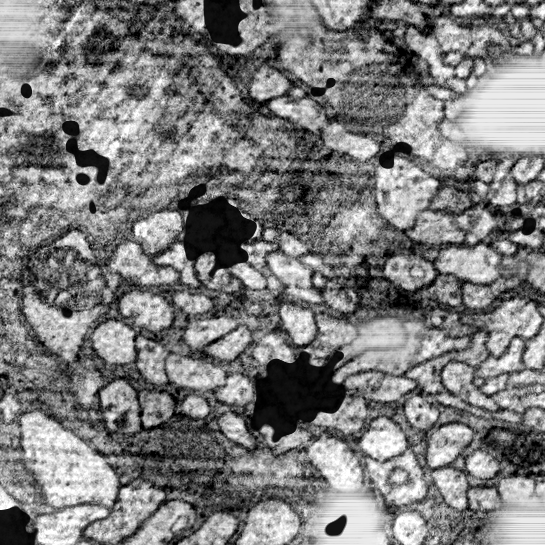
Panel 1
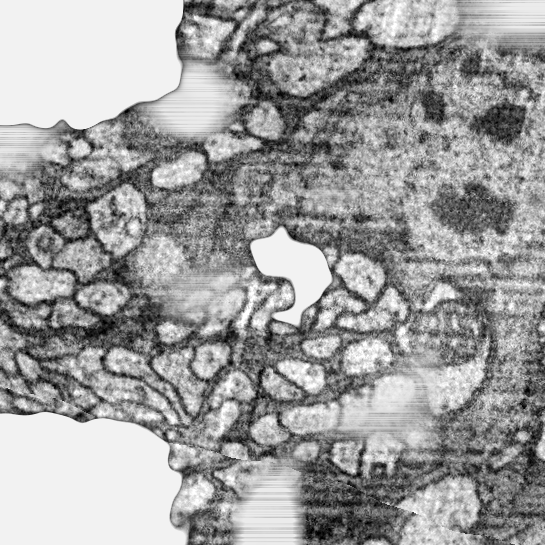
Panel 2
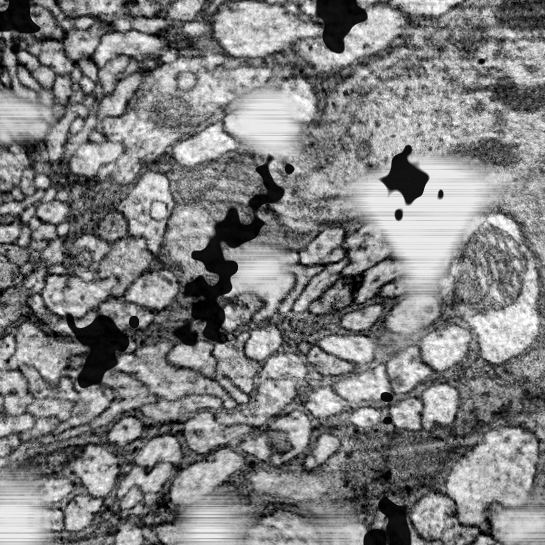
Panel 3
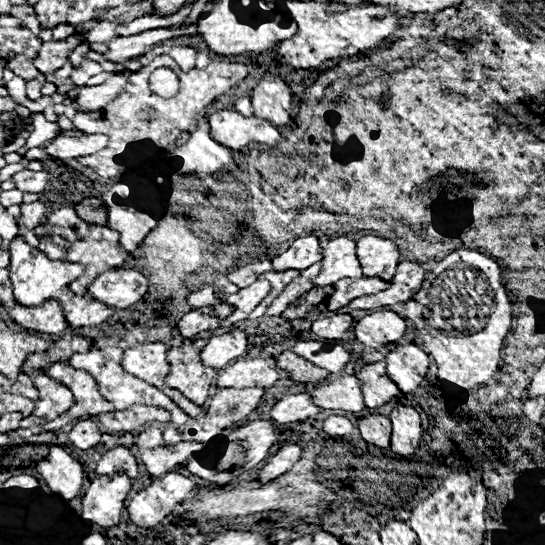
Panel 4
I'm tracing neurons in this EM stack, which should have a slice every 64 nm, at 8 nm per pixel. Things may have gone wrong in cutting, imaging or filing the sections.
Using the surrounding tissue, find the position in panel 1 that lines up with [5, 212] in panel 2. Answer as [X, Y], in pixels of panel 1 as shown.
[515, 193]

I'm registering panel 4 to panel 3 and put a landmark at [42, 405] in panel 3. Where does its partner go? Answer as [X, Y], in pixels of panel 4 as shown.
[3, 401]

